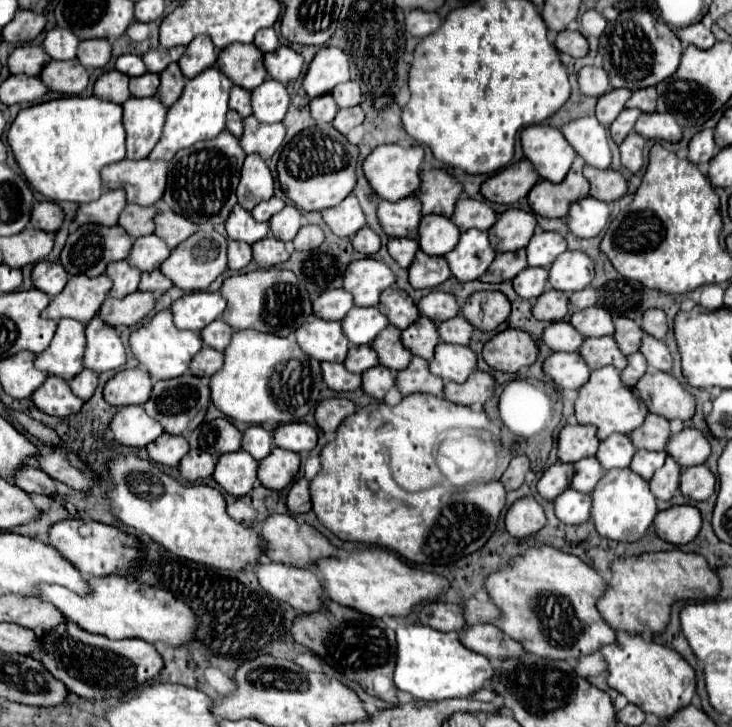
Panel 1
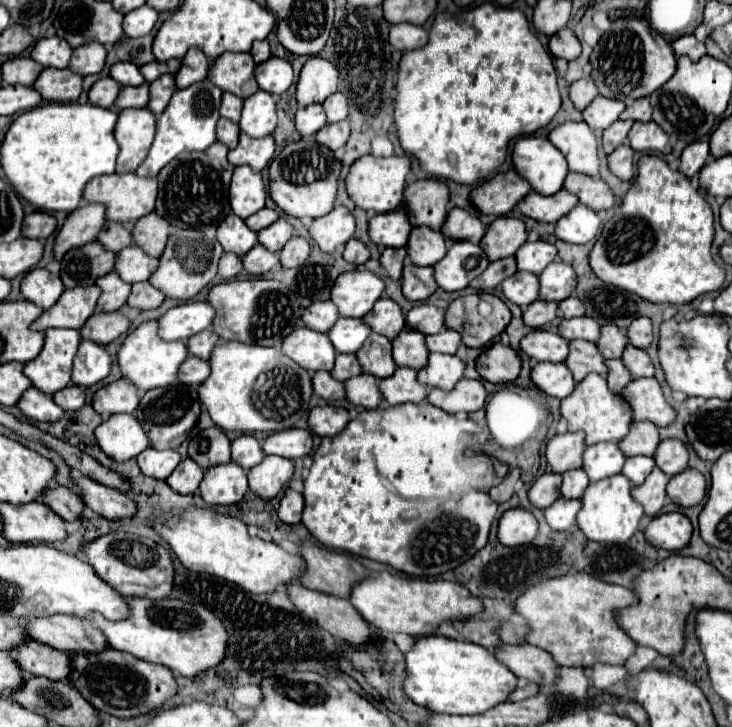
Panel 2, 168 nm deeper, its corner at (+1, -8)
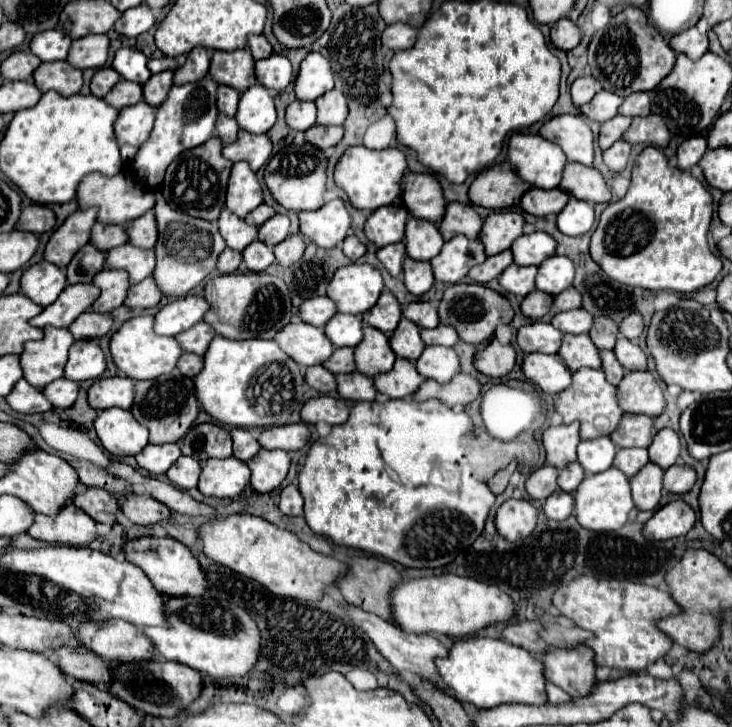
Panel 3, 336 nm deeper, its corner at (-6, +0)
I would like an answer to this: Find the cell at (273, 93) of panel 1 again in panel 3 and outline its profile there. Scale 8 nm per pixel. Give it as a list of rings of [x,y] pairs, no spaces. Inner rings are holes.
[[[257,83],[255,87],[249,87],[245,93],[241,93],[235,119],[241,129],[249,133],[267,133],[277,119],[271,91]]]

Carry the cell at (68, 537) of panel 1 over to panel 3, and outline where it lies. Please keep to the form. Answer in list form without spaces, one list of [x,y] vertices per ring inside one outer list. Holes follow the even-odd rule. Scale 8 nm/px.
[[[145,535],[139,539],[131,539],[123,545],[123,555],[127,561],[131,561],[141,571],[145,571],[145,575],[151,579],[153,587],[161,595],[169,595],[169,597],[193,595],[193,597],[197,597],[197,595],[205,593],[207,579],[205,579],[205,573],[201,571],[201,567],[197,563],[197,559],[193,557],[193,553],[183,543],[179,543],[171,537]]]

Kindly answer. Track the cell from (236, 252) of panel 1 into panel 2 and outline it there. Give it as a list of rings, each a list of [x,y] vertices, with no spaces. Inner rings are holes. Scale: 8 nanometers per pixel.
[[[224,253],[220,263],[218,263],[218,275],[222,279],[232,279],[236,277],[238,273],[242,271],[242,263],[240,263],[240,257],[238,255],[230,255],[230,253]]]

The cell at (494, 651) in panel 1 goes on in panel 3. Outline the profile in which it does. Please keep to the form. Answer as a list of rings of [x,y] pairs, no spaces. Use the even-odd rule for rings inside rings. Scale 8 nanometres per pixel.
[[[551,647],[541,657],[543,675],[571,697],[583,697],[595,687],[595,663],[589,647]]]

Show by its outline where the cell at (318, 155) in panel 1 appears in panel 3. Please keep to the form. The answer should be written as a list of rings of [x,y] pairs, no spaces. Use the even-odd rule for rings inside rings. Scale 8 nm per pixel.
[[[291,143],[289,147],[281,149],[271,157],[265,169],[265,183],[269,191],[273,193],[275,201],[283,205],[285,209],[293,211],[313,211],[321,209],[325,205],[323,193],[327,189],[327,157],[319,147],[313,147],[311,143]]]

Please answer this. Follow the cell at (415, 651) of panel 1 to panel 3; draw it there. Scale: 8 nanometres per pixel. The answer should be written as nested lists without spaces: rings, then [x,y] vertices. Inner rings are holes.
[[[477,635],[455,639],[449,655],[435,659],[435,667],[445,683],[445,689],[463,705],[485,709],[503,703],[543,705],[547,701],[543,665],[531,657],[531,653],[517,645],[509,645],[505,639]]]

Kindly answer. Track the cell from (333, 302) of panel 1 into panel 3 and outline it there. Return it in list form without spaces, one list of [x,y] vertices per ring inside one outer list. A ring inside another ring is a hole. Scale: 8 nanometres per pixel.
[[[311,297],[305,299],[297,315],[315,327],[325,327],[325,323],[337,313],[337,305],[329,297]]]

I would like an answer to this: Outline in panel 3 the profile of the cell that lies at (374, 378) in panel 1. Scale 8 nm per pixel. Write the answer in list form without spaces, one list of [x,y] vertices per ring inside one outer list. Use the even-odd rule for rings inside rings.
[[[359,371],[337,375],[337,391],[343,399],[351,399],[351,401],[375,401],[377,397],[373,379],[369,375],[361,375]]]

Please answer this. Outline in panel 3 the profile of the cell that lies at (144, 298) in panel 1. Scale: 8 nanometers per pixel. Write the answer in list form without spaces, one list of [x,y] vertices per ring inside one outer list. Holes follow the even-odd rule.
[[[85,311],[73,321],[69,331],[73,333],[75,339],[101,339],[111,331],[111,327],[113,327],[111,313]]]

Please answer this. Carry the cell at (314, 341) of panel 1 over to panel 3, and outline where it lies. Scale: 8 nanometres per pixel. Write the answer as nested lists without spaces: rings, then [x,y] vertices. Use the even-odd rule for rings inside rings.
[[[293,321],[285,325],[277,333],[275,341],[291,359],[295,359],[303,367],[321,365],[333,353],[333,343],[325,335],[325,331],[303,321]]]

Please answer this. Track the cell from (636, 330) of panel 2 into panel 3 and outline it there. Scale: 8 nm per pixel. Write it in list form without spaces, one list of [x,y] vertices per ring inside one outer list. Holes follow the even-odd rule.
[[[631,313],[629,317],[625,317],[625,321],[619,323],[619,331],[621,331],[627,339],[635,341],[635,339],[641,337],[641,333],[645,331],[643,315],[641,315],[641,313]]]

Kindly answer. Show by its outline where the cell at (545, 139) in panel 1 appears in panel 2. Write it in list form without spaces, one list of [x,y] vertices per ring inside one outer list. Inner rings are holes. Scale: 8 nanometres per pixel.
[[[524,137],[514,143],[512,165],[516,173],[540,195],[554,195],[568,175],[564,155],[546,137]]]

